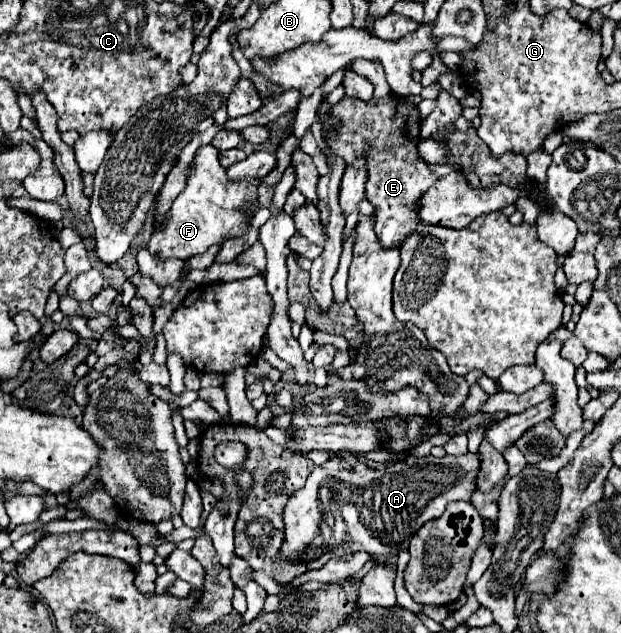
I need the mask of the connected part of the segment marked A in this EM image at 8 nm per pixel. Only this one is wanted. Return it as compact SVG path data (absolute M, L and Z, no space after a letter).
M478 453L460 457L414 457L384 467L380 471L368 469L362 459L346 457L332 459L316 467L306 485L296 491L282 513L284 541L280 555L274 559L276 569L272 579L278 585L288 585L300 571L280 571L282 563L302 563L306 571L320 569L328 559L342 557L356 551L366 551L372 557L390 557L404 551L412 535L428 521L438 519L448 503L470 501L476 489L480 469Z

